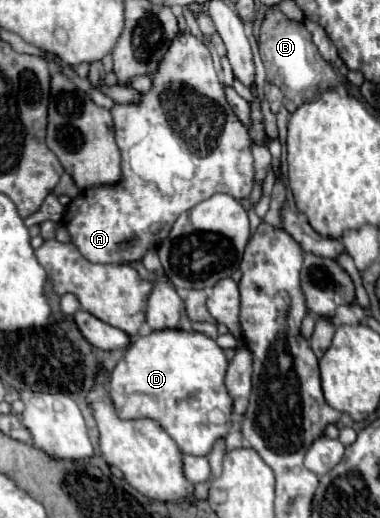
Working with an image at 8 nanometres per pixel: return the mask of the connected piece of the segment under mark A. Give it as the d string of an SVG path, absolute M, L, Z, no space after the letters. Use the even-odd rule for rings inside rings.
M178 33L178 37L174 37L170 49L166 51L166 57L162 57L162 65L158 65L158 69L154 73L150 73L150 79L152 79L152 89L142 93L138 101L134 103L114 103L114 107L110 109L112 113L112 119L114 119L114 133L116 133L116 145L122 153L122 177L118 183L114 185L98 185L98 187L90 187L84 191L84 195L78 195L70 201L70 205L66 207L66 213L64 213L64 219L62 223L66 225L68 233L70 233L70 239L72 243L78 247L78 251L92 263L134 263L134 261L140 261L144 257L144 253L150 249L150 247L158 247L170 233L172 229L172 223L176 221L176 217L188 209L192 209L194 205L206 201L208 197L216 195L216 193L226 193L226 195L232 195L236 199L242 199L242 197L248 197L250 191L252 191L252 185L254 185L254 157L252 157L252 149L250 149L250 135L248 131L242 127L242 123L238 121L238 117L234 115L234 111L230 109L228 101L226 101L226 95L224 95L224 87L212 67L212 57L210 57L210 51L208 51L208 45L194 37L192 33Z

